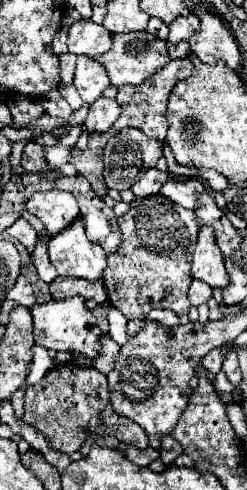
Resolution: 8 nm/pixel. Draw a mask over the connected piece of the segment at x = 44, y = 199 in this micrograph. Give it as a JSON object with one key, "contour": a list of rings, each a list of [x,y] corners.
{"contour":[[[57,189],[35,193],[27,201],[25,209],[35,217],[39,217],[51,235],[63,231],[79,215],[77,199],[69,191]]]}

